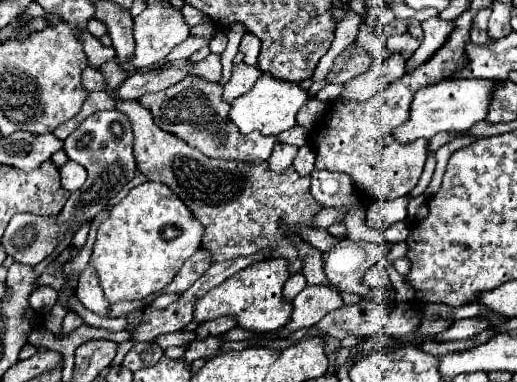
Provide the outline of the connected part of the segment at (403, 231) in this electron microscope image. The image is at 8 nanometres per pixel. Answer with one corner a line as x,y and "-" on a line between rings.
404,219
404,221
400,221
400,223
390,225
390,227
384,231
384,235
386,235
386,239
388,239
390,243
396,243
396,241
404,241
404,237
408,237
408,231
410,231
410,223

